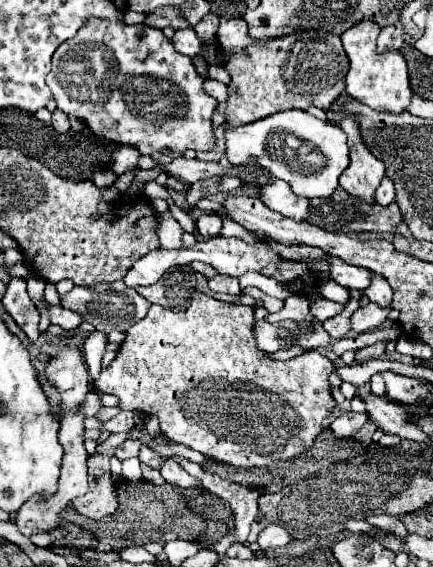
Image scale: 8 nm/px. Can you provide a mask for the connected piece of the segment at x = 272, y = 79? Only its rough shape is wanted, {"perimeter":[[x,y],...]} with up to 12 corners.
{"perimeter":[[221,17],[227,127],[329,109],[349,59],[333,33],[257,41]]}

